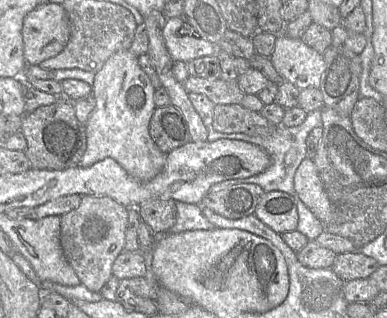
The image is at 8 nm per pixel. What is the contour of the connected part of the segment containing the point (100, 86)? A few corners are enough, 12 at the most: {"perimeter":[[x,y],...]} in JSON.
{"perimeter":[[129,50],[95,74],[79,166],[110,157],[140,181],[167,154],[150,78]]}

